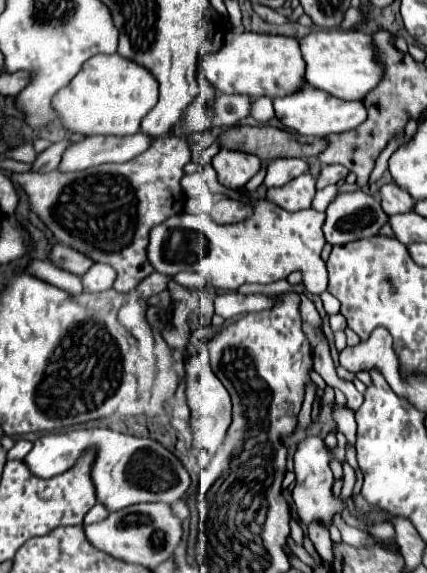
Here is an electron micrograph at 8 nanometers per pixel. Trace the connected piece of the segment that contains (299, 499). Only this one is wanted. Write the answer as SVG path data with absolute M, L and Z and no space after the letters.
M337 432L336 438L338 439L337 448L329 448L317 436L305 438L297 448L299 456L295 456L295 476L297 476L297 480L295 480L295 488L293 488L293 500L295 500L295 506L297 506L297 514L299 514L299 518L305 526L319 522L325 528L329 528L333 524L335 516L343 512L343 504L341 504L339 496L333 496L333 472L331 472L329 464L331 464L333 458L337 458L339 462L345 462L347 441L341 432Z

